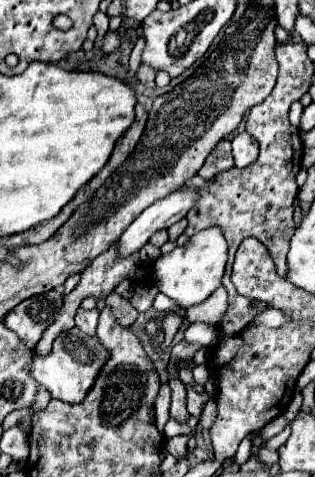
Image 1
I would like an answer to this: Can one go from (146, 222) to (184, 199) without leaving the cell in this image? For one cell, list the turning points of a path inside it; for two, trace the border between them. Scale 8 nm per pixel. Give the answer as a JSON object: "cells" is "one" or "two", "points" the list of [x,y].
{"cells":"one","points":[[149,218]]}

